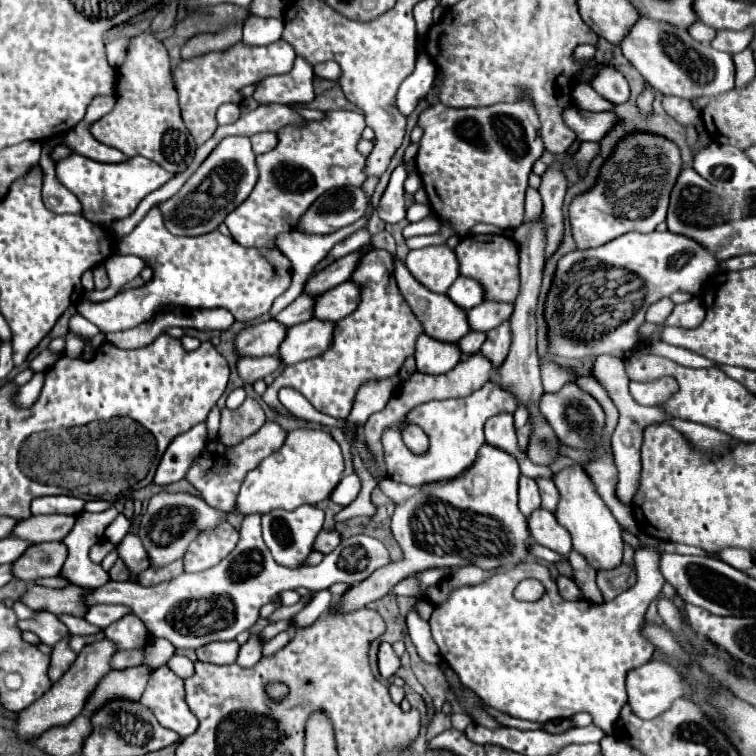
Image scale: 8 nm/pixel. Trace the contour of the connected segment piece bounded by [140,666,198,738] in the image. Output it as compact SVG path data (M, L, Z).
M160 666L150 674L140 704L146 706L164 728L180 734L180 738L186 738L198 728L198 720L184 700L184 680L168 666Z

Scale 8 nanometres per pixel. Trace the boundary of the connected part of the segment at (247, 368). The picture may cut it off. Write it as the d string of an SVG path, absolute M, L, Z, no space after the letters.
M244 356L238 362L238 372L246 384L254 384L258 378L272 374L278 366L280 366L278 356L258 356L258 358Z

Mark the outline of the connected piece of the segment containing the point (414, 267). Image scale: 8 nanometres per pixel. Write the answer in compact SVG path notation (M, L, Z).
M448 244L410 250L406 268L416 280L420 280L420 284L438 294L444 294L460 276L458 258Z

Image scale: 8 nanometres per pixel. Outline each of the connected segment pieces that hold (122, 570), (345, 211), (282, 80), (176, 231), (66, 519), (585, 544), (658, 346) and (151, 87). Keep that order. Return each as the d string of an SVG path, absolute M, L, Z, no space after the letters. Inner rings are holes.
M117 559L108 573L112 581L126 581L129 579L129 571L121 559Z
M344 186L320 196L312 208L300 218L296 230L308 234L328 234L344 228L366 214L370 198L362 186Z
M296 56L292 72L282 74L282 76L268 76L262 82L258 82L254 100L260 105L267 103L286 104L286 106L310 104L315 97L312 78L314 78L312 64L306 62L302 56Z
M224 138L202 162L202 166L188 178L182 190L160 204L160 210L164 212L166 230L174 236L202 236L216 230L224 222L224 218L250 196L256 180L258 166L256 156L250 148L250 138Z
M66 514L30 516L28 520L22 520L16 526L16 532L12 532L12 536L18 536L32 544L64 540L64 536L68 536L68 532L72 530L74 522L76 522L76 516L66 516Z
M574 464L574 466L564 468L558 474L554 474L552 480L560 492L560 502L556 508L556 520L570 532L574 550L584 554L586 560L596 570L600 570L600 568L610 570L610 568L620 566L622 546L624 546L620 524L616 522L612 512L608 510L608 506L602 502L602 498L598 496L598 492L596 492L590 476L586 474L586 470L580 464Z
M654 230L650 234L630 232L604 246L570 252L558 262L556 278L550 290L554 294L548 298L546 320L550 326L550 352L566 358L596 358L600 354L626 358L640 350L658 352L660 356L666 356L688 368L718 366L706 356L696 352L692 354L690 350L656 342L652 338L644 340L638 334L650 304L660 298L668 298L676 290L700 294L704 282L718 272L720 262L706 246L668 230ZM558 294L562 294L562 300Z
M150 32L132 38L126 48L124 62L116 68L116 106L110 114L94 122L90 132L98 142L120 150L130 158L144 156L164 170L180 174L192 162L196 142L182 122L170 70L168 50L160 40Z

